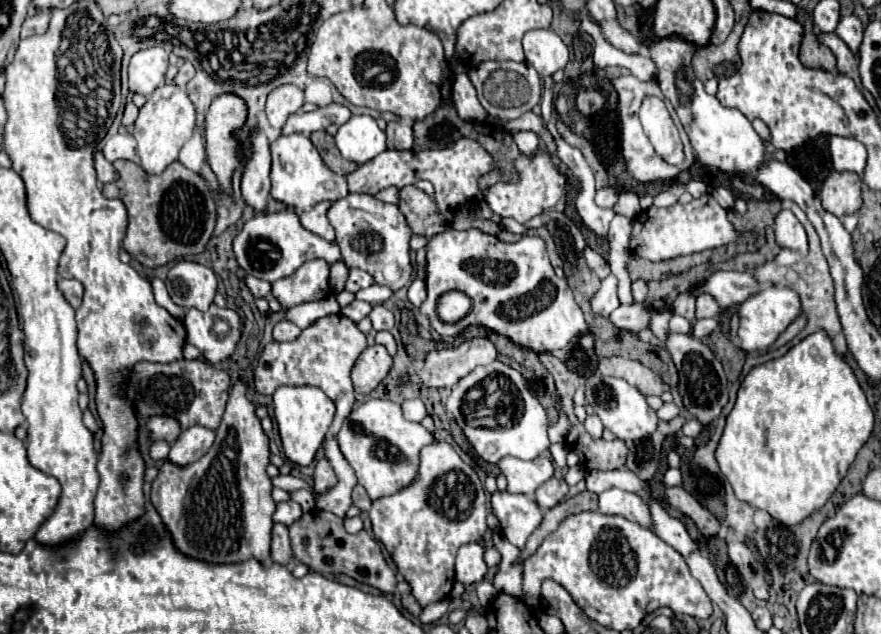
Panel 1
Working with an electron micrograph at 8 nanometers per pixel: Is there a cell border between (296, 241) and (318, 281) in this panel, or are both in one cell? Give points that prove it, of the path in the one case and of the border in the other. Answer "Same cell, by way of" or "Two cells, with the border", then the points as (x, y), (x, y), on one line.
Two cells, with the border (271, 283), (292, 276), (304, 262), (311, 259), (326, 260), (330, 265)

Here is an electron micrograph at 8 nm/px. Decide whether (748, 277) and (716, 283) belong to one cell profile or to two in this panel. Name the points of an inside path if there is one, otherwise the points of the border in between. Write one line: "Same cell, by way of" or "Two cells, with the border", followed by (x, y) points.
Same cell, by way of (720, 282)

